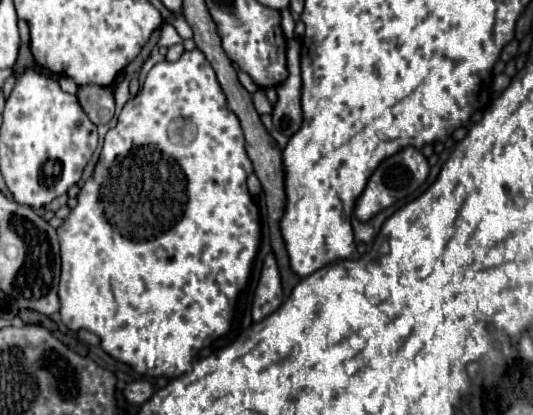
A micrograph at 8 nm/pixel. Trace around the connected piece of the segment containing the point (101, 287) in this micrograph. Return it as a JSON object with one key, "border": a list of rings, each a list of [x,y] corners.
{"border":[[[194,49],[194,51],[184,51],[184,55],[174,63],[170,61],[156,63],[146,75],[140,93],[124,105],[118,117],[118,125],[108,131],[104,139],[104,159],[100,153],[100,161],[94,169],[94,175],[80,189],[78,205],[72,209],[64,225],[58,229],[60,255],[62,255],[62,275],[58,287],[62,323],[70,331],[88,329],[96,333],[100,337],[100,347],[110,357],[130,365],[134,371],[142,375],[151,377],[164,375],[168,379],[174,379],[186,373],[196,353],[228,331],[232,309],[226,295],[238,295],[244,289],[251,272],[252,261],[258,252],[261,242],[259,211],[246,189],[246,177],[250,173],[252,173],[252,163],[244,149],[244,135],[240,123],[236,115],[226,107],[226,97],[206,57],[198,49]]]}

